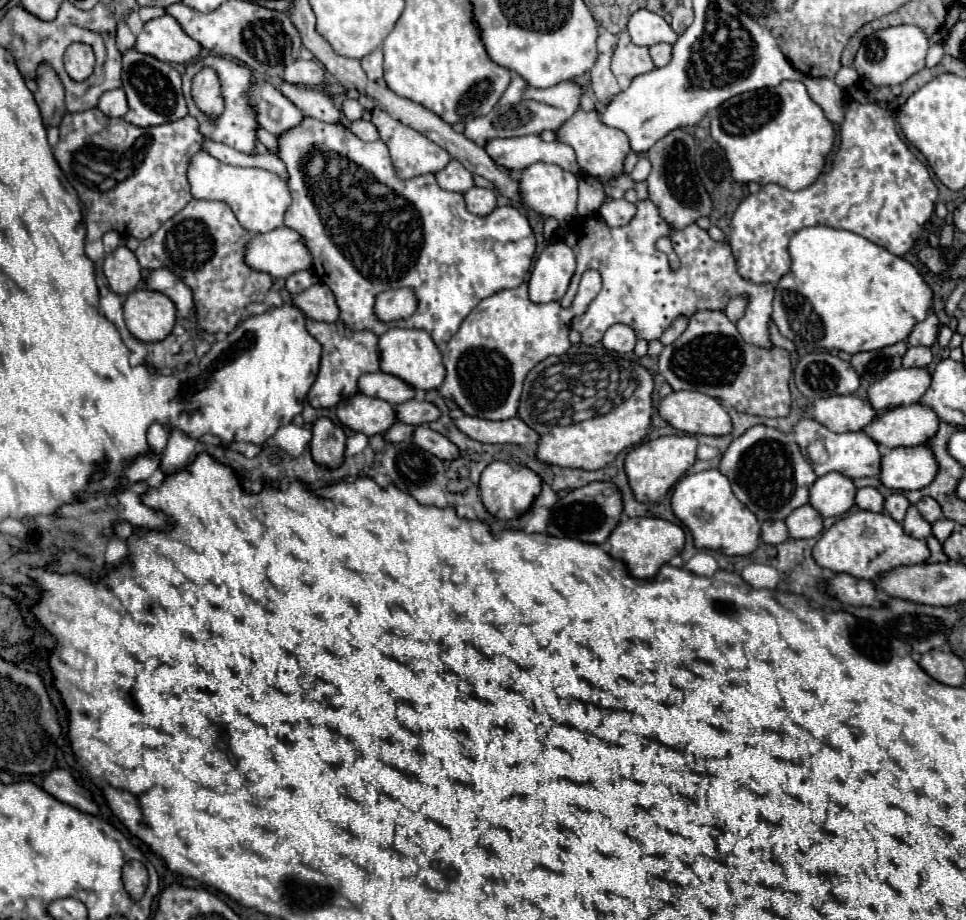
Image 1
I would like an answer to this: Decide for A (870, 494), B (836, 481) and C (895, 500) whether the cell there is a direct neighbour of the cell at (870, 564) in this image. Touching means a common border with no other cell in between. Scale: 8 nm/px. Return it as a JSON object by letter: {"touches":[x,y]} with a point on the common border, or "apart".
{"A":{"touches":[871,510]},"B":{"touches":[848,512]},"C":{"touches":[894,518]}}

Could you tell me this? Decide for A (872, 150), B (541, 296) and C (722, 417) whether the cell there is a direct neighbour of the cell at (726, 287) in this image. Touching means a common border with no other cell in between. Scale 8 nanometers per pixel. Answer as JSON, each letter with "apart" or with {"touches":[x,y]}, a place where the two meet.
{"A":{"touches":[738,270]},"B":{"touches":[573,273]},"C":"apart"}

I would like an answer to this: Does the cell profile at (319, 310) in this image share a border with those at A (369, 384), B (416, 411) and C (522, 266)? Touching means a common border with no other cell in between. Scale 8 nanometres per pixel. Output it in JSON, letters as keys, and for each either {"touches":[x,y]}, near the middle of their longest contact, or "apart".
{"A":"apart","B":"apart","C":{"touches":[333,296]}}

